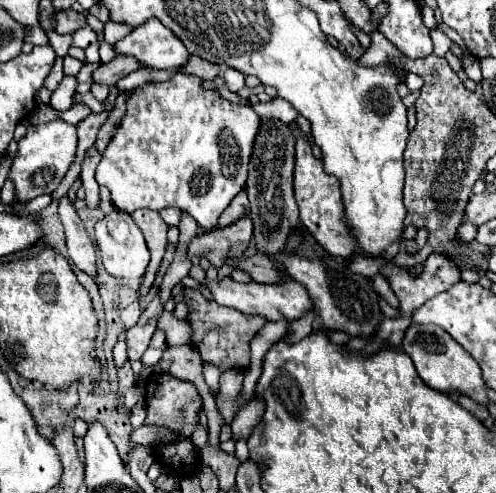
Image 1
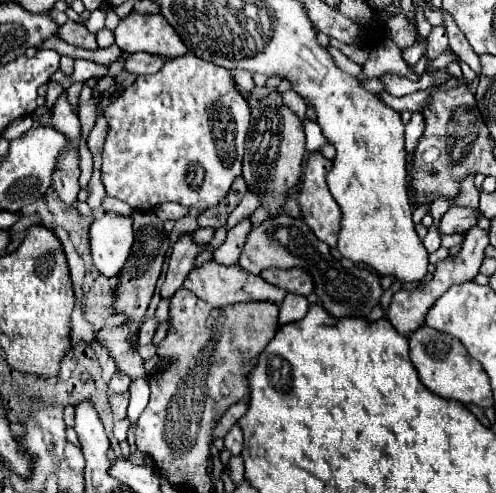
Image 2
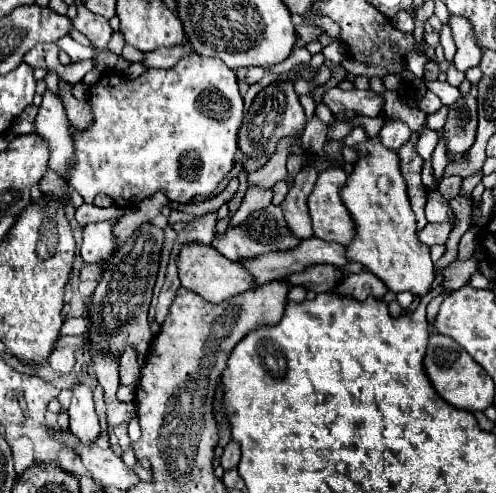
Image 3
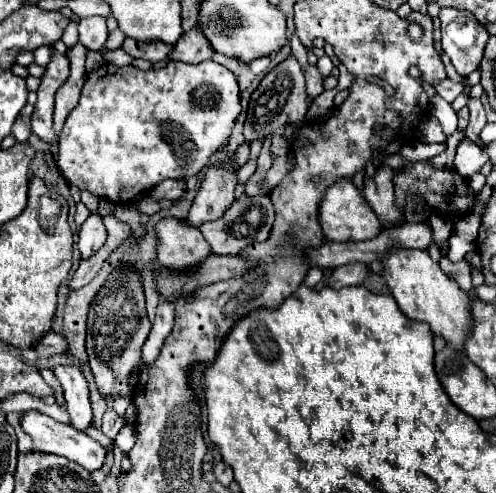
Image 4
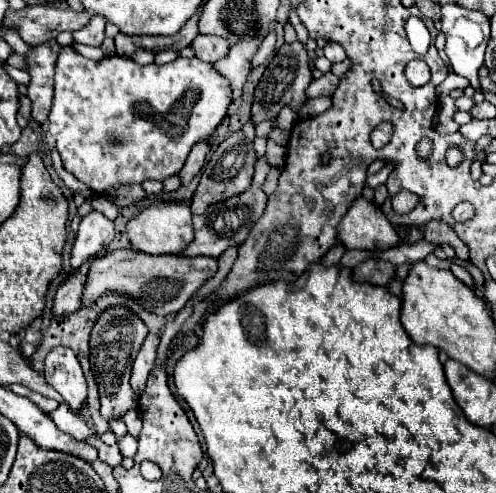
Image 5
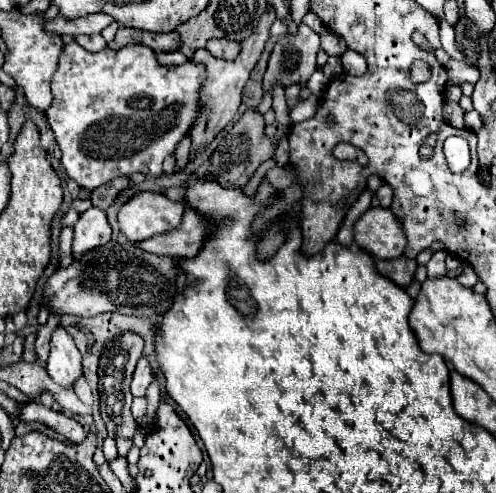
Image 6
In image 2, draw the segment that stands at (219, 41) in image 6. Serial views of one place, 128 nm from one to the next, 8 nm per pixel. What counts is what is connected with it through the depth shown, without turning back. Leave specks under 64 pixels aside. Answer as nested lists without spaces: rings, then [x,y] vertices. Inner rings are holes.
[[[146,52],[128,54],[124,60],[124,70],[132,74],[154,74],[160,66],[164,66],[164,60],[158,56],[148,56]]]

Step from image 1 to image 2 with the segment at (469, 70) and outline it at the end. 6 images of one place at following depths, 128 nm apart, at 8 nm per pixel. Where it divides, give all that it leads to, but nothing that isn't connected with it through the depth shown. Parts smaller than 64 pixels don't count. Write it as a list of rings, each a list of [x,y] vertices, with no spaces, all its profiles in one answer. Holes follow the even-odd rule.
[[[442,12],[442,14],[444,14],[446,32],[448,32],[448,38],[450,38],[450,50],[452,50],[462,62],[466,62],[476,74],[480,74],[480,60],[478,60],[476,52],[472,50],[472,46],[470,46],[468,40],[464,38],[464,34],[452,24],[452,18],[448,16],[448,12]]]

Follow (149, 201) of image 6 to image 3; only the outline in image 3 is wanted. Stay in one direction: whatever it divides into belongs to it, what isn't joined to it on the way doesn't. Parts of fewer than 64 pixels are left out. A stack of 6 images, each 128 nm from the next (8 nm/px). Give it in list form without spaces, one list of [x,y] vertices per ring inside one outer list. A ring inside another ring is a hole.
[[[192,244],[184,248],[184,252],[180,252],[180,280],[184,288],[200,294],[206,302],[212,302],[212,304],[220,304],[256,286],[252,274],[242,264],[230,262],[212,246],[202,246],[202,244]]]

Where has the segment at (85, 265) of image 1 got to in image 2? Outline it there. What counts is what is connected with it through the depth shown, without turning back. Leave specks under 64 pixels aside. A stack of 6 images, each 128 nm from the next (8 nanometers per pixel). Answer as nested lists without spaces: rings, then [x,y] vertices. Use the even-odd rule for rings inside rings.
[[[68,146],[68,152],[64,152],[64,160],[60,160],[60,168],[56,170],[56,176],[52,182],[52,188],[68,208],[78,198],[78,192],[80,192],[78,178],[80,178],[78,152],[72,146]]]

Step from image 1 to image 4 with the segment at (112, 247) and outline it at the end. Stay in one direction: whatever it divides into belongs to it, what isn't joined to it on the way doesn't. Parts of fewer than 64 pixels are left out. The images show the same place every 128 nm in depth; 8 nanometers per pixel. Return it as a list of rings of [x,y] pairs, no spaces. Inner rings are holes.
[[[92,214],[80,228],[80,240],[78,240],[78,248],[82,252],[82,258],[90,258],[94,256],[94,252],[98,248],[102,248],[106,242],[106,228],[102,224],[102,218]]]

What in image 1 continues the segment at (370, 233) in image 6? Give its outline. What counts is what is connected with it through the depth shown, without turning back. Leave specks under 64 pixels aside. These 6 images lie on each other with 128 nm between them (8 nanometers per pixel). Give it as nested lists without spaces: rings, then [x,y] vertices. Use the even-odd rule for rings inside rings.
[[[296,138],[296,162],[294,162],[294,196],[300,208],[300,220],[302,224],[312,232],[312,236],[318,240],[318,244],[332,256],[350,258],[356,240],[348,232],[348,228],[342,222],[342,194],[340,194],[340,180],[336,176],[330,176],[322,168],[322,160],[314,158],[312,146],[306,138]]]

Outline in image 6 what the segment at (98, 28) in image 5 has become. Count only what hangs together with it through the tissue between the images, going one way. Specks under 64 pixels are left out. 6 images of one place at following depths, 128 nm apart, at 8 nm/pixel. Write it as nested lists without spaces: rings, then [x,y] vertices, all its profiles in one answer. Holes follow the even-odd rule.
[[[84,34],[84,36],[74,36],[74,40],[82,46],[82,48],[86,48],[88,52],[100,52],[100,50],[104,50],[106,48],[106,40],[102,38],[102,34]]]

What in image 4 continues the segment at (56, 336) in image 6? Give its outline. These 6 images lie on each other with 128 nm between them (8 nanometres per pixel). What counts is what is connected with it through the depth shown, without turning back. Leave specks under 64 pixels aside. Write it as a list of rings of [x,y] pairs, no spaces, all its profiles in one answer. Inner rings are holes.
[[[56,366],[56,378],[64,388],[66,408],[70,416],[70,426],[84,432],[92,424],[92,408],[88,400],[88,382],[78,368],[72,366]]]

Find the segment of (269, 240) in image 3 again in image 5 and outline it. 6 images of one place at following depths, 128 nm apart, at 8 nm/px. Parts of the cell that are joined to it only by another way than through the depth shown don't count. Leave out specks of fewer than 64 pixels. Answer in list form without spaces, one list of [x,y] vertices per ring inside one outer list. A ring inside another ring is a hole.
[[[260,158],[254,168],[256,168],[256,176],[252,180],[252,186],[246,192],[242,192],[240,196],[234,196],[232,200],[228,200],[224,204],[214,204],[212,208],[208,208],[208,212],[204,216],[194,216],[196,240],[182,252],[182,256],[212,256],[212,258],[218,258],[224,250],[238,246],[248,238],[254,224],[262,218],[264,208],[266,208],[266,200],[268,200],[268,196],[262,192],[262,182],[264,182],[270,166],[266,164],[264,158]]]

